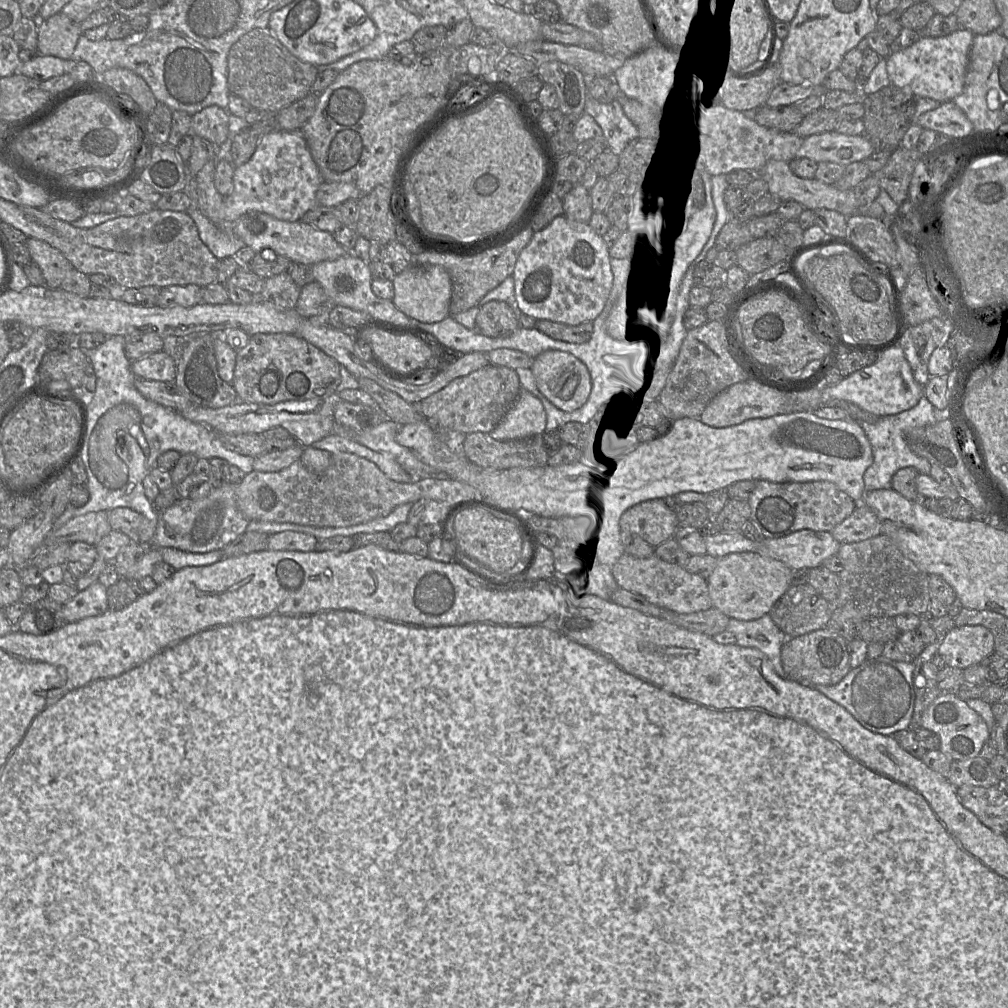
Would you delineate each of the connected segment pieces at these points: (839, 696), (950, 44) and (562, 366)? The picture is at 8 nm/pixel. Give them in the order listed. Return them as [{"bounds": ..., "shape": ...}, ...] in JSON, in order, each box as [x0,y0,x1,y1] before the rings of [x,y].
[{"bounds":[814,655,916,736],"shape":[[[881,655],[866,659],[835,685],[815,685],[814,688],[844,707],[866,729],[889,736],[912,729],[916,701],[914,669],[914,662],[893,661]]]},{"bounds":[886,28,974,103],"shape":[[[960,28],[943,37],[921,36],[909,47],[886,58],[890,84],[910,89],[916,96],[939,103],[953,101],[962,93],[969,65],[974,33]]]},{"bounds":[531,350,592,413],"shape":[[[547,350],[534,358],[531,371],[538,390],[558,409],[572,413],[582,408],[592,392],[592,381],[586,365],[575,356],[557,350]]]}]

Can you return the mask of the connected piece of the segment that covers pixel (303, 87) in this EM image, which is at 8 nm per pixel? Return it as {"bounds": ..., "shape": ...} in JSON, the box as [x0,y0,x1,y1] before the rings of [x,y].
{"bounds":[228,27,318,112],"shape":[[[269,27],[255,28],[244,34],[228,54],[230,93],[245,99],[252,107],[269,112],[278,112],[309,94],[318,74],[317,66],[294,56]]]}

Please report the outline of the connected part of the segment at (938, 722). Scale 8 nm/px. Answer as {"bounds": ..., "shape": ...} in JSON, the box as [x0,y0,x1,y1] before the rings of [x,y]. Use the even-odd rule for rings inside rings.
{"bounds":[920,693,991,760],"shape":[[[941,693],[922,715],[920,728],[928,729],[940,738],[940,749],[951,760],[968,760],[978,757],[983,745],[991,738],[982,719],[968,704],[952,693]]]}

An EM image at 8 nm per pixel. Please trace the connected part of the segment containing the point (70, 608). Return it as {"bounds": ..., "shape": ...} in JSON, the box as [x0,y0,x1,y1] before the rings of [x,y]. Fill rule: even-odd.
{"bounds":[63,581,107,623],"shape":[[[97,581],[63,605],[63,618],[65,623],[74,623],[107,611],[107,588]]]}

